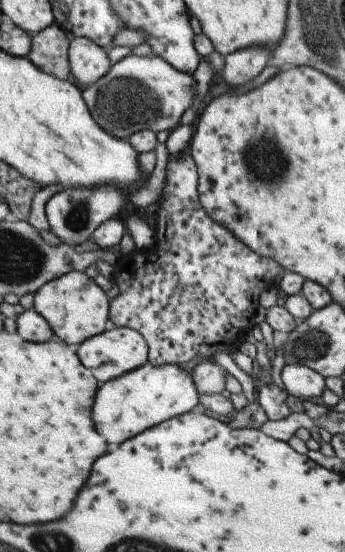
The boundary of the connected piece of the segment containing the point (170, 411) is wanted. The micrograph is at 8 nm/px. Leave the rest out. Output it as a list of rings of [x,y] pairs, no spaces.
[[[146,362],[98,387],[92,405],[92,425],[108,443],[118,445],[145,429],[189,412],[198,403],[198,396],[191,377],[180,366],[168,364],[154,367]]]

